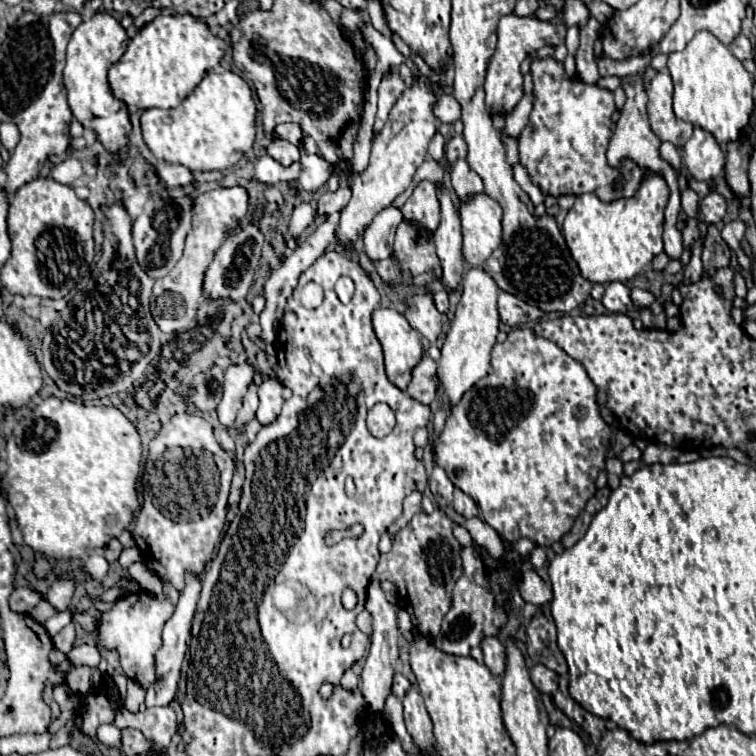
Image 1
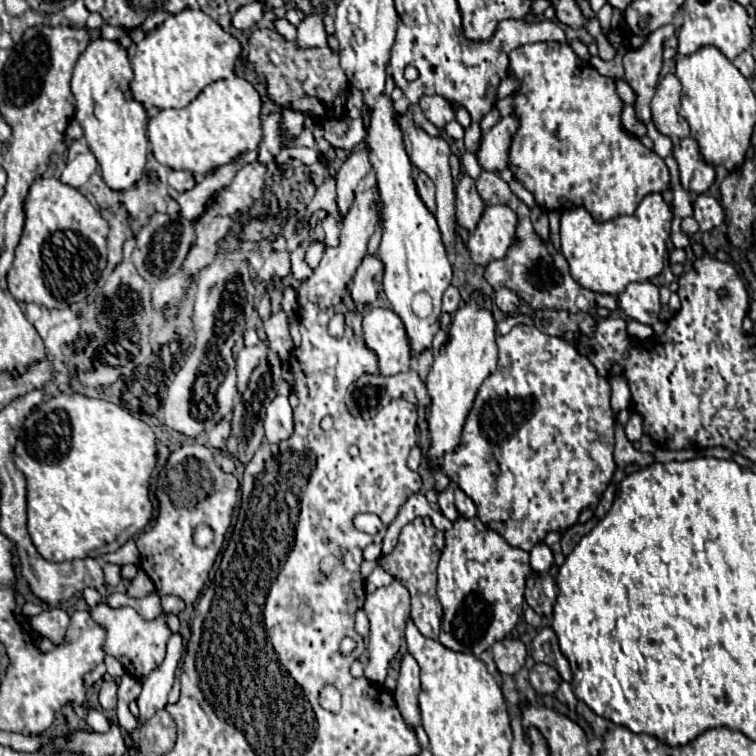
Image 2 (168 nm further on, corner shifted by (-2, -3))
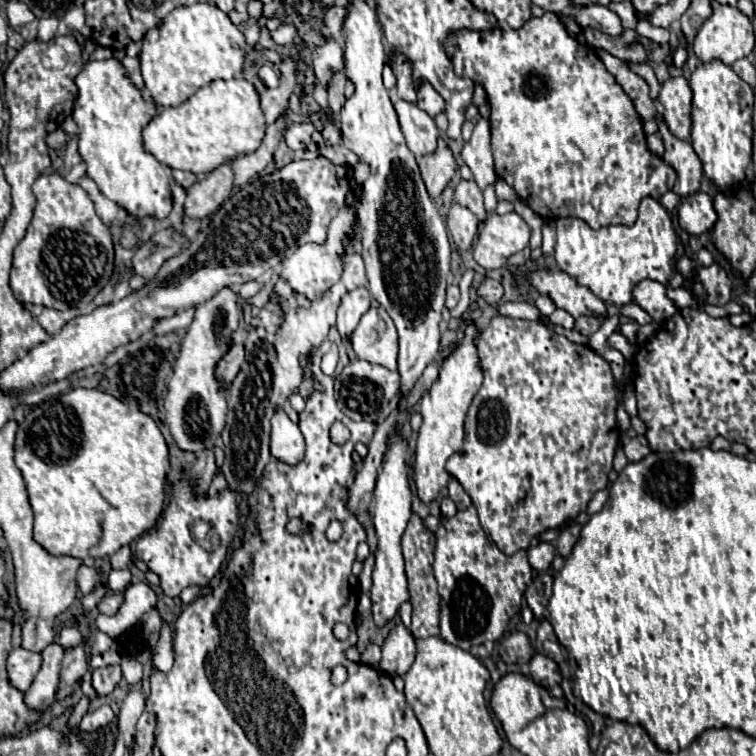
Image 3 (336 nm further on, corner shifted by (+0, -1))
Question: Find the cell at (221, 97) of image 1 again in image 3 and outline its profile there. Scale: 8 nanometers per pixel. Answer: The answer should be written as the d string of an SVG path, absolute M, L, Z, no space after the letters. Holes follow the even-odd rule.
M244 78L214 80L176 108L164 108L142 130L144 148L158 160L176 170L208 174L240 154L254 152L266 132L264 114L256 88Z

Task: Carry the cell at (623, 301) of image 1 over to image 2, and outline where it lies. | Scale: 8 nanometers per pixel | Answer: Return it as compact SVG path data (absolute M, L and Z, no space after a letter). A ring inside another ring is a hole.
M634 282L626 286L626 292L618 296L618 304L624 314L638 320L640 324L652 326L660 314L660 294L652 282Z

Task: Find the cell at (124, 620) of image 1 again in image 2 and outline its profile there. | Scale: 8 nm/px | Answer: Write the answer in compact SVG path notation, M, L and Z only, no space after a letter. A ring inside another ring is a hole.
M100 602L96 608L90 610L92 618L106 628L106 654L114 656L130 676L136 680L144 680L162 660L166 654L166 642L170 638L170 630L164 622L164 618L156 620L144 620L132 606L120 606L112 608L106 602Z

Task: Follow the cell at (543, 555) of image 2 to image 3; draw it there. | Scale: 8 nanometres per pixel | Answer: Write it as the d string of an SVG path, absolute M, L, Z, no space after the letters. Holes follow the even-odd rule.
M540 542L540 544L532 546L532 548L528 548L528 562L530 562L530 566L532 566L534 570L546 572L546 570L550 568L550 564L552 564L554 554L556 554L556 550L554 550L552 544Z

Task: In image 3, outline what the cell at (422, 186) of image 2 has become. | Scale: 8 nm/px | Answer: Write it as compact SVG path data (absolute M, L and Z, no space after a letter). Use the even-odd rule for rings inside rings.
M442 138L438 140L438 150L434 154L422 156L418 160L418 166L420 166L422 180L432 200L436 200L442 194L442 190L448 186L448 182L452 180L457 169L454 154Z

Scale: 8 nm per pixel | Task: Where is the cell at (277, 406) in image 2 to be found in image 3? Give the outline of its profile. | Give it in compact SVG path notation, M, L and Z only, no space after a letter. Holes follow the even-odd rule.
M278 410L272 420L272 434L270 434L270 452L272 456L294 464L304 456L304 438L296 422L288 418L284 410Z

